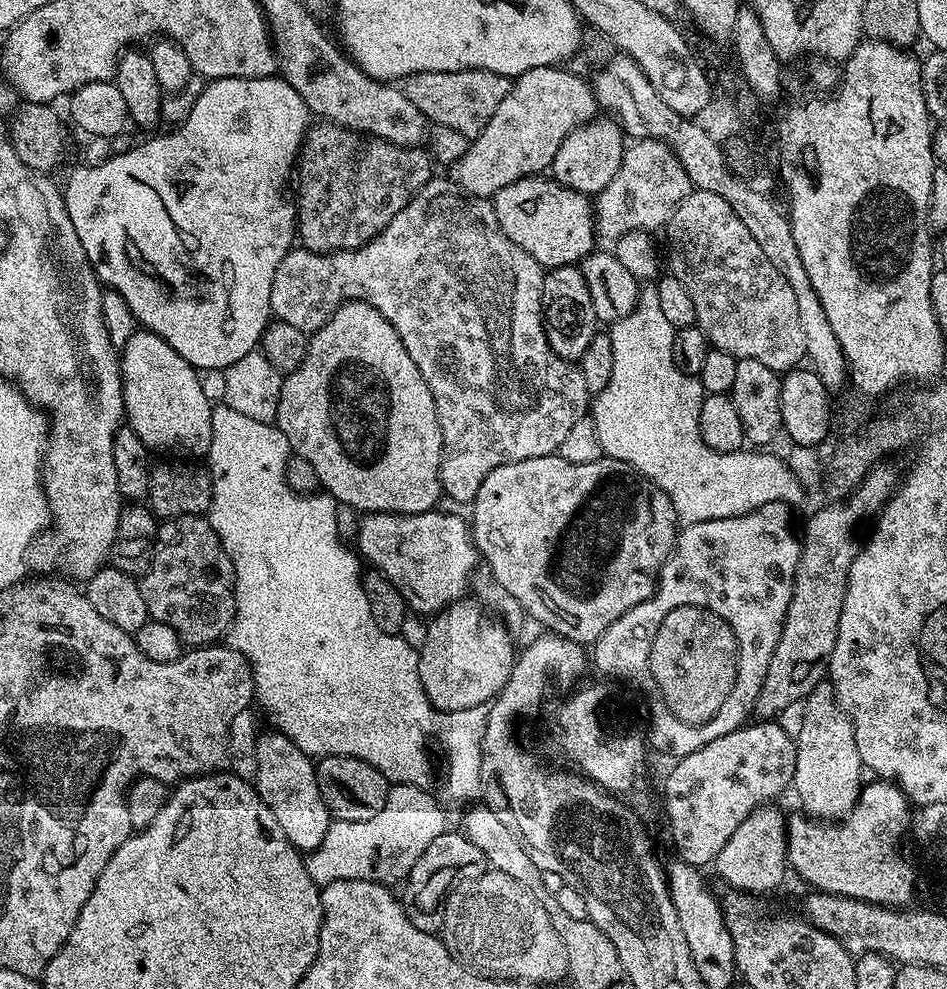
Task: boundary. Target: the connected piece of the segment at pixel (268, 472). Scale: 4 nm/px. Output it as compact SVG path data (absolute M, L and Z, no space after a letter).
M220 402L212 410L212 441L206 457L206 467L212 473L212 506L206 519L212 523L230 562L234 566L236 575L236 618L228 630L226 643L228 647L238 650L250 662L252 677L256 683L255 699L272 715L277 729L288 736L300 747L307 756L319 758L322 756L353 756L378 770L388 779L389 785L405 784L427 789L432 780L432 760L428 757L428 743L437 740L444 756L448 759L447 775L455 780L456 788L464 788L464 776L468 776L468 799L475 801L481 795L480 775L482 774L482 754L484 753L484 735L488 721L489 705L474 706L466 710L440 712L428 701L428 696L422 690L422 682L418 678L418 658L420 657L417 645L404 640L403 635L391 636L383 633L375 625L371 617L370 602L364 593L361 561L357 553L347 548L336 525L335 500L327 494L320 496L299 496L292 492L288 485L288 456L290 449L288 440L275 423L255 421L232 409L225 402Z

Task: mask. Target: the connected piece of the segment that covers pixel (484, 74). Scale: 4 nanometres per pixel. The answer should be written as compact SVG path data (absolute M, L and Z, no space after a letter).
M467 68L457 72L419 72L404 77L402 84L414 106L418 106L418 110L422 110L424 117L433 125L450 126L450 130L458 130L475 138L487 126L490 118L494 118L498 102L506 98L513 81L490 70Z

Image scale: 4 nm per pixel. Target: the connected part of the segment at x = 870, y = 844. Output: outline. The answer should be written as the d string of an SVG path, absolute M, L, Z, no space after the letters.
M883 778L873 781L873 784L865 783L861 787L855 806L842 820L825 822L804 814L789 815L786 820L787 867L791 871L793 868L809 884L809 889L817 892L825 892L845 900L861 900L867 904L882 904L890 908L903 909L913 903L912 895L916 892L916 876L912 873L907 858L900 853L904 831L907 833L910 828L910 801L895 784Z

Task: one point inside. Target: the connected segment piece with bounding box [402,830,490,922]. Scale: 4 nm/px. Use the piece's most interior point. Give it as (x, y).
(450, 854)

